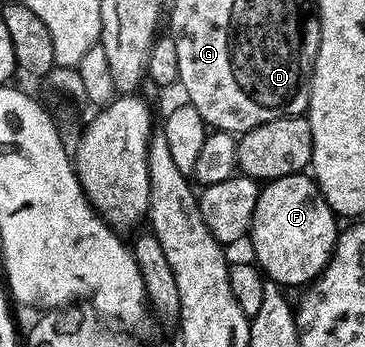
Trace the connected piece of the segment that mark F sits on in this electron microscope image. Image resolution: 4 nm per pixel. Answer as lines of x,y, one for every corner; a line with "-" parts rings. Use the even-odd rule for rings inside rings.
308,174
288,175
268,180
257,198
251,240
258,267
272,282
282,288
312,284
329,263
339,234
338,216
327,205
317,187
317,180

